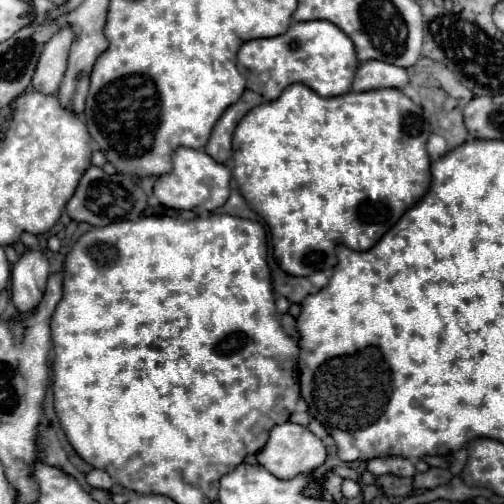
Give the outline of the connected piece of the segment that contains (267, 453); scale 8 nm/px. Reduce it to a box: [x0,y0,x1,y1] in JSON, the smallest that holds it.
[256,422,326,478]

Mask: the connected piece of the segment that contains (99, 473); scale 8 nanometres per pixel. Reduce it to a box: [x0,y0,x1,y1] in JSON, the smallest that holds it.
[86,468,114,490]

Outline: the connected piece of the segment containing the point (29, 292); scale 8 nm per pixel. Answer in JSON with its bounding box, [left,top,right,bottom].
[12,250,48,312]

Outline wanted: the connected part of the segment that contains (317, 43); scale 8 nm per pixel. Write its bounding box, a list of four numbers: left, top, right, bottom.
[236,20,358,100]

